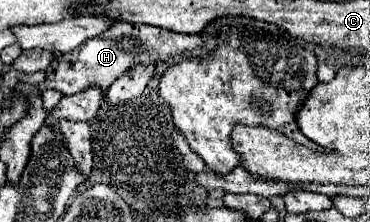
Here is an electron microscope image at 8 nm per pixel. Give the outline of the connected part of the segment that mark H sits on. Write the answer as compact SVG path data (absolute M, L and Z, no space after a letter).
M116 21L106 35L94 37L92 41L86 41L78 49L74 49L68 55L62 55L52 61L52 65L46 69L46 89L56 89L62 95L74 95L86 87L100 85L104 91L108 85L122 77L126 69L134 63L160 63L160 61L170 61L172 57L198 47L202 41L196 35L184 35L176 31L168 31L162 27L152 27L152 25L138 25L138 23L126 23L126 21Z

